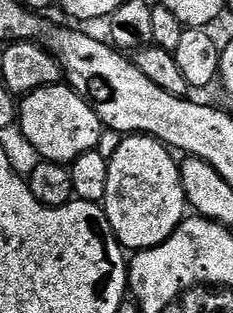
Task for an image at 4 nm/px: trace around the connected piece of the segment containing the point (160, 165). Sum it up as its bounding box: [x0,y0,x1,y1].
[103,136,187,251]

